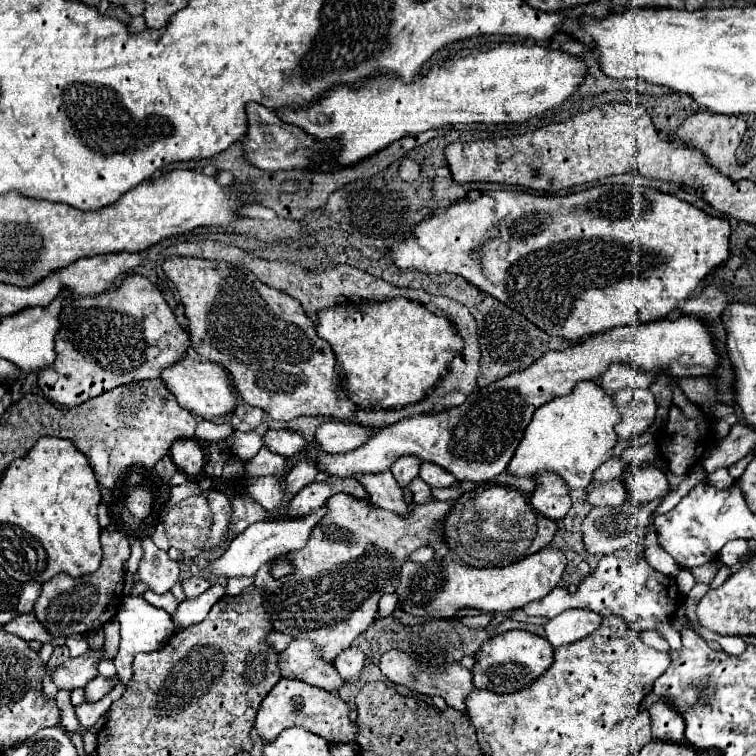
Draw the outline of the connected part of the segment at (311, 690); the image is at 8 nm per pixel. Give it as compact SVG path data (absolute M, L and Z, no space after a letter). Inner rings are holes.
M280 679L272 693L268 693L262 701L254 727L258 735L268 743L274 741L288 727L304 727L324 737L328 743L350 743L354 741L356 725L354 721L350 721L348 713L348 705L338 695L318 687L308 687L298 679Z

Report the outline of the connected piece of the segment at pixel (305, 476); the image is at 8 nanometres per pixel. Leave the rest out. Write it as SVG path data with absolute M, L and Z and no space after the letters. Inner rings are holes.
M302 461L300 465L294 465L286 477L286 491L298 493L302 487L314 483L318 473L320 473L320 469L316 469L316 465L312 465L312 461Z

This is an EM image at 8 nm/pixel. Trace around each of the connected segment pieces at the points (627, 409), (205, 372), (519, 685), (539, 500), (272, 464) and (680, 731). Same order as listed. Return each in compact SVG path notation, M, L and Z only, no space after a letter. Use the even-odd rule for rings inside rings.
M624 389L614 393L614 403L622 413L622 421L616 425L620 441L632 439L640 431L646 431L654 423L656 401L650 389Z
M186 355L176 365L162 369L160 379L174 393L178 403L184 409L192 411L198 419L212 419L218 415L230 415L234 411L234 407L238 405L238 399L232 393L230 379L228 379L226 371L220 365L210 363L210 361L194 361Z
M514 629L484 641L480 649L474 653L474 659L476 659L472 667L474 687L488 689L494 693L512 693L512 691L520 691L528 687L534 679L540 677L540 673L544 673L544 669L552 665L554 649L552 645L548 645L544 637Z
M540 473L540 477L532 477L536 483L536 489L530 497L536 511L540 511L544 517L560 521L568 509L570 509L570 495L568 487L556 473Z
M260 449L250 463L246 463L246 475L248 477L262 477L262 475L280 475L284 457L278 453L272 453L270 449Z
M658 701L650 707L650 717L652 717L652 735L660 741L672 741L672 743L682 743L684 741L684 717L676 713L666 701Z

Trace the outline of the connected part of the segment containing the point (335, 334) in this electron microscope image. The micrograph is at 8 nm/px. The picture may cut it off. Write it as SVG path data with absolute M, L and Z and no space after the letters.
M404 297L384 301L348 301L346 305L326 307L318 311L316 331L330 343L344 373L346 389L354 395L368 395L368 399L382 409L400 409L424 399L426 391L442 379L448 363L460 355L464 347L464 341L452 329L452 323L446 317L438 317L422 303Z

